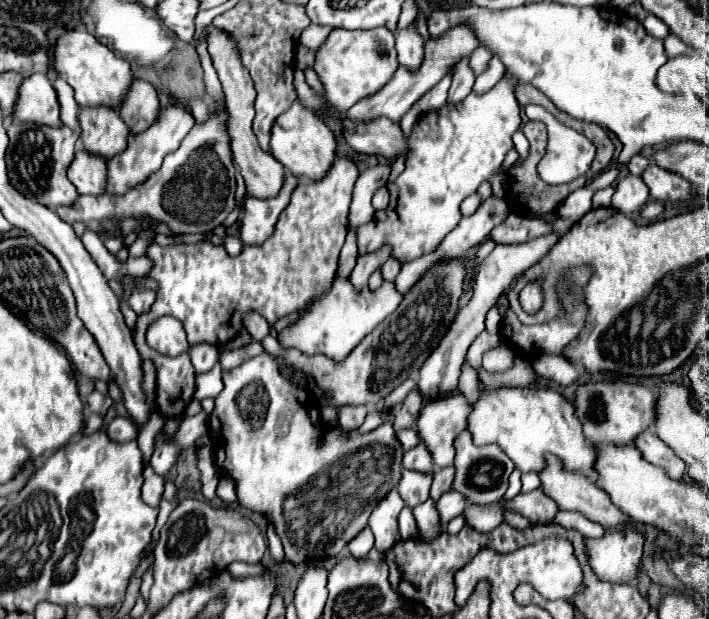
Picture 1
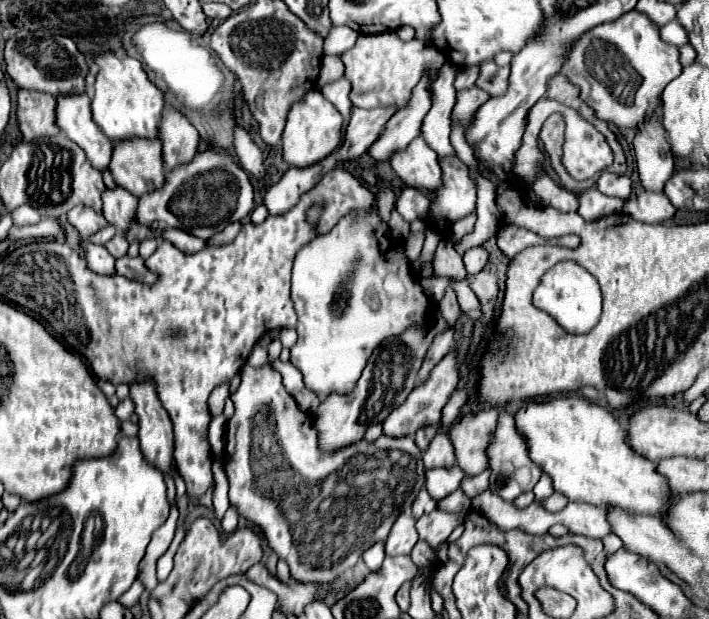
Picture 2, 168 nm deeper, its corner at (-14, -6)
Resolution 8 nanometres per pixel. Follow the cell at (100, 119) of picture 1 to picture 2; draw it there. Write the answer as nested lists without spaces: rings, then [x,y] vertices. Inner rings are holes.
[[[124,141],[122,145],[114,143],[110,173],[120,187],[124,187],[136,197],[142,197],[154,189],[160,189],[166,181],[166,169],[162,161],[162,143],[160,141]]]

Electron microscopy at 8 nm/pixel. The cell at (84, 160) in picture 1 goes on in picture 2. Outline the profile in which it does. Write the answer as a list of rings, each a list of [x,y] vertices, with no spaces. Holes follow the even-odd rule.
[[[122,187],[106,189],[104,217],[120,233],[126,233],[136,223],[136,211],[138,211],[138,197],[134,197]]]

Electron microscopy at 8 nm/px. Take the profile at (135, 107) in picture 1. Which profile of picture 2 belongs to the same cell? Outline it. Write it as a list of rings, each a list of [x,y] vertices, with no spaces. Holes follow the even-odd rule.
[[[166,107],[162,113],[162,151],[166,169],[190,163],[200,149],[200,133],[196,127],[178,111]]]

